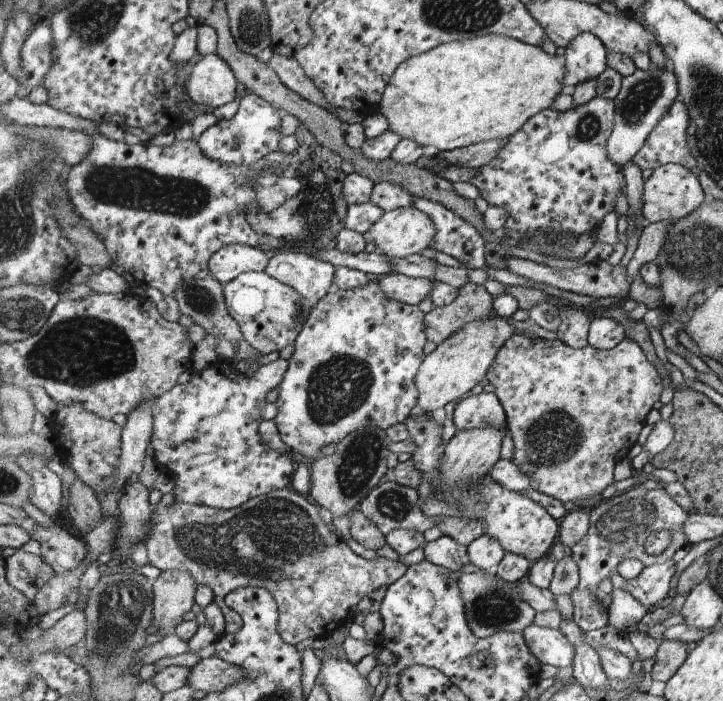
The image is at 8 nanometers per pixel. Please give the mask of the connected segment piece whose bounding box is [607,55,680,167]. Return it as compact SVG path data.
M668 55L665 68L659 68L654 63L648 72L637 68L633 76L624 77L622 86L623 88L615 100L619 110L615 116L615 130L607 144L607 152L609 152L607 156L609 156L609 160L624 167L639 154L639 150L645 146L651 132L661 122L661 118L679 100L680 94L679 78L674 70L674 62Z

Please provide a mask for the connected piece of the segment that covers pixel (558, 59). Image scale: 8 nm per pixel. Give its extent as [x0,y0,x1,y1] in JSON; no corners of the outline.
[378,34,567,152]

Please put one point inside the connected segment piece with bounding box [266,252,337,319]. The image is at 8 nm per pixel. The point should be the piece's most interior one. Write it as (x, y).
(311, 277)

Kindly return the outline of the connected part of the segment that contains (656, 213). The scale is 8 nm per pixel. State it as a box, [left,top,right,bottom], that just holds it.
[643,163,707,223]

